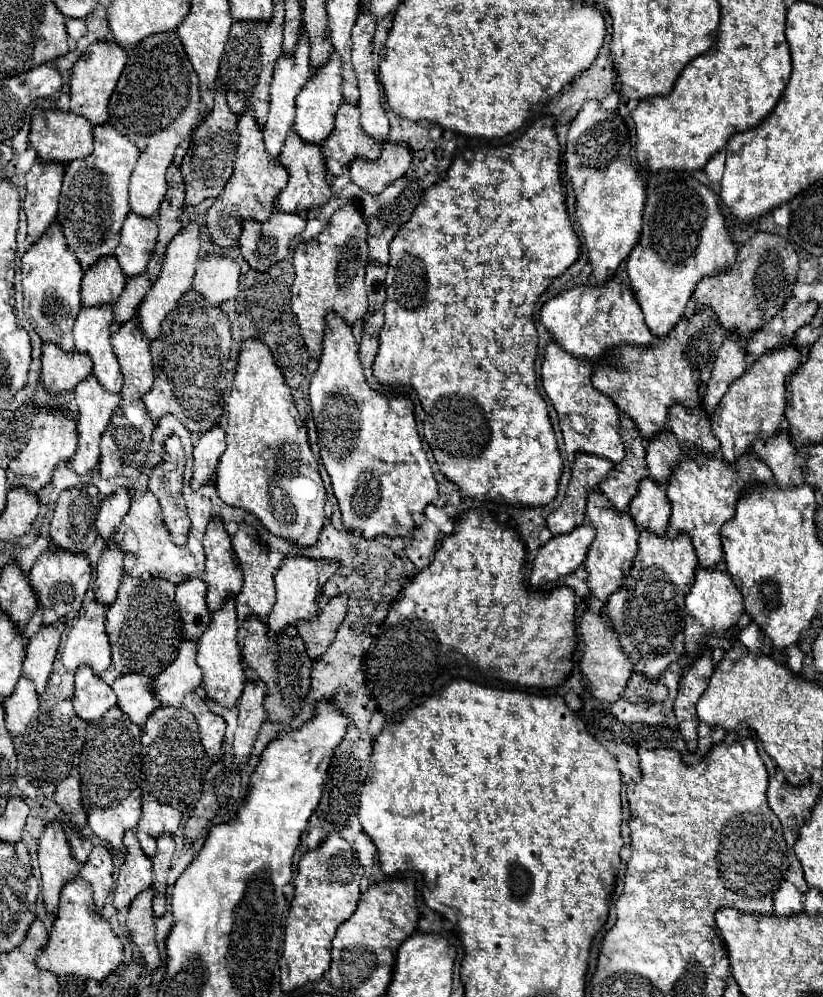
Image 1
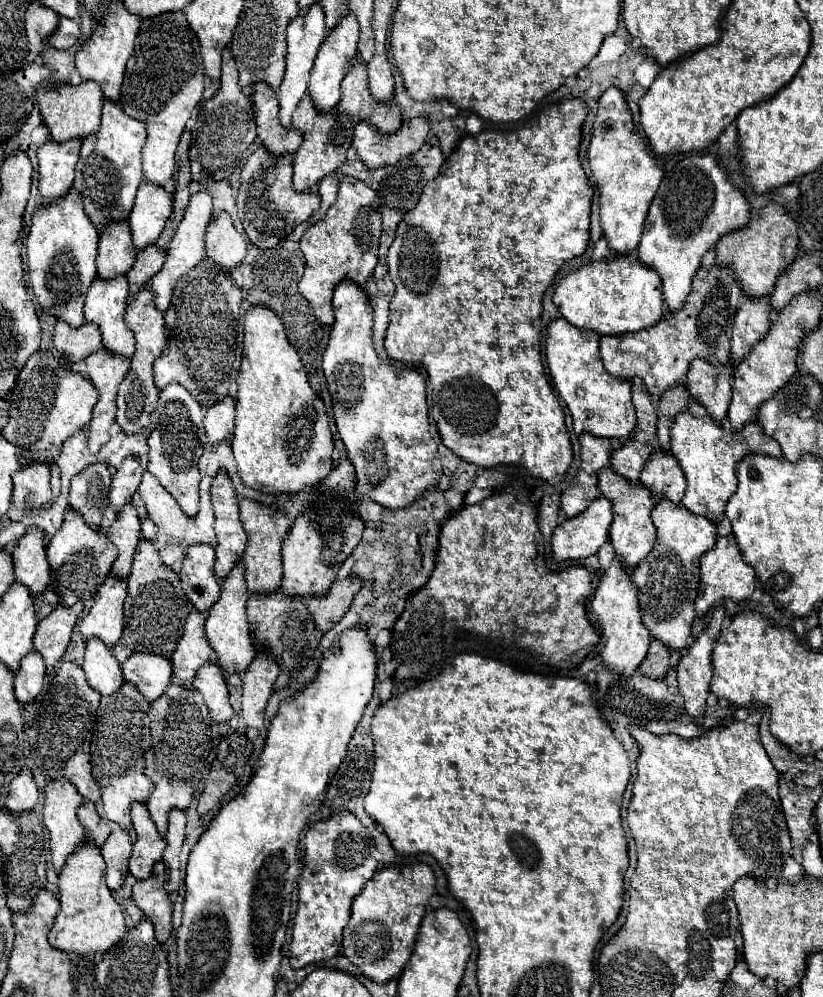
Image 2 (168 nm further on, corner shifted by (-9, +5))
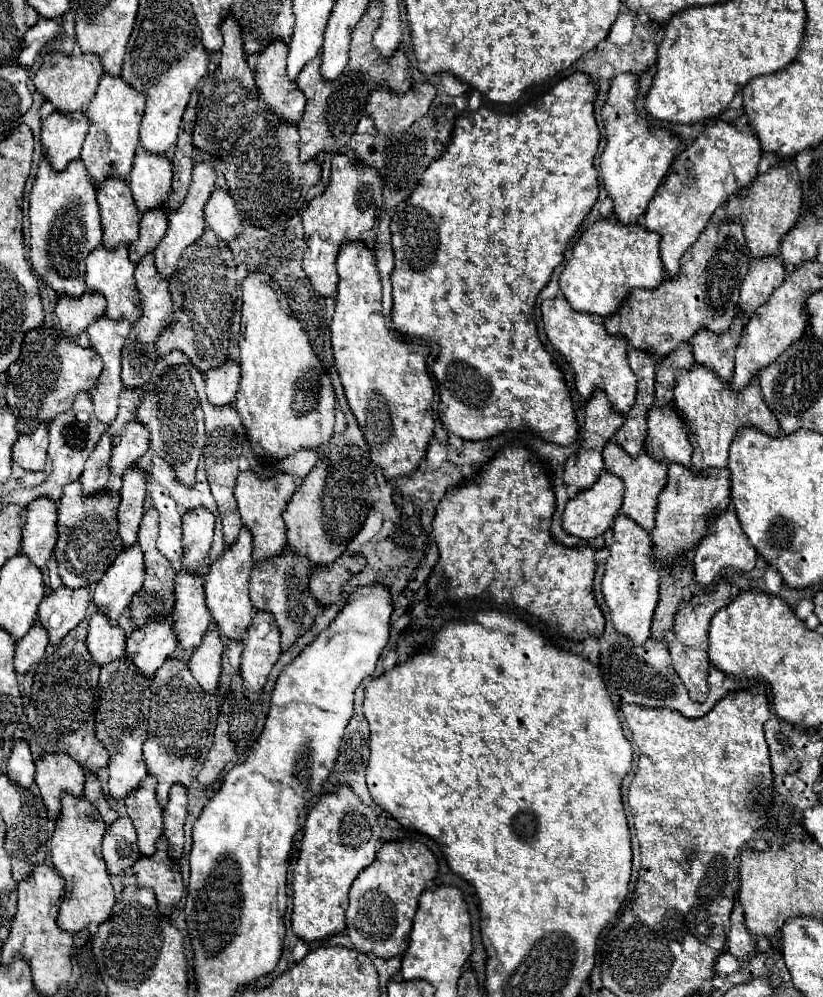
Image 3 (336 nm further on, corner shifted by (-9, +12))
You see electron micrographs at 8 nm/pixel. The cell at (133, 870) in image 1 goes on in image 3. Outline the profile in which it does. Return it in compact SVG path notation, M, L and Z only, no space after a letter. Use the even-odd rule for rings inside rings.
M146 776L140 786L124 800L128 816L138 832L138 848L142 856L156 852L156 840L162 836L162 808L156 804L156 778Z

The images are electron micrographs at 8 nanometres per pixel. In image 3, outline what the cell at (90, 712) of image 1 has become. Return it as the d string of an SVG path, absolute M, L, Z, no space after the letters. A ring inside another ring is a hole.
M102 612L92 614L88 638L86 638L88 652L98 666L106 666L114 660L124 658L126 636L122 628L108 624L108 618Z

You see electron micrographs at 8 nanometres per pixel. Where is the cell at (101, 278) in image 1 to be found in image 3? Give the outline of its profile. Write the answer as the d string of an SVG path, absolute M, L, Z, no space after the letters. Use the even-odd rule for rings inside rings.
M108 180L108 184L98 190L98 206L104 232L102 246L106 250L114 250L122 244L128 246L132 240L138 240L140 216L136 216L132 192L124 180Z

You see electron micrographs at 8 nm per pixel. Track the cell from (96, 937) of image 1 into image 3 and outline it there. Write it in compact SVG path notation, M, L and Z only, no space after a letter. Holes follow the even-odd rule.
M64 796L62 814L56 822L56 832L52 836L52 862L56 870L66 880L66 896L60 904L60 916L58 926L64 932L76 934L90 926L90 922L102 924L110 918L112 908L116 906L116 896L110 884L110 874L106 870L106 864L102 860L102 834L106 832L106 824L102 816L96 812L84 796L80 800L72 796Z

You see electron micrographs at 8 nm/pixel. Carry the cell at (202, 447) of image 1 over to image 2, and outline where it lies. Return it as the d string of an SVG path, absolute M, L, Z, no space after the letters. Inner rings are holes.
M226 395L224 399L208 407L208 413L204 417L204 427L206 427L206 437L210 443L232 439L234 417L236 417L234 407L236 407L236 401L230 395Z

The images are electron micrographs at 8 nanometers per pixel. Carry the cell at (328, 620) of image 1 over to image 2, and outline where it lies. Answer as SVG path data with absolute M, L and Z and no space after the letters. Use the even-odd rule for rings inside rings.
M352 575L352 577L346 577L342 581L334 581L326 595L308 597L306 605L316 621L316 629L318 631L332 629L334 623L338 623L344 617L354 593L360 587L362 587L362 579Z

